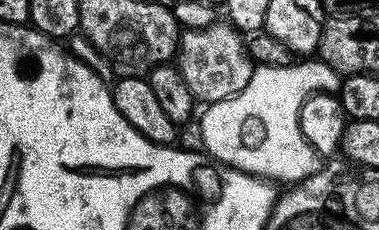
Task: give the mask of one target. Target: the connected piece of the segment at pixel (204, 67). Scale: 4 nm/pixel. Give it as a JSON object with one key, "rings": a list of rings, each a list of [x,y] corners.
{"rings":[[[219,27],[195,30],[190,35],[183,34],[179,37],[177,66],[185,78],[185,83],[189,85],[189,90],[193,90],[196,101],[203,106],[241,94],[241,90],[249,86],[249,78],[253,78],[256,69],[245,51],[244,37],[234,27]]]}

